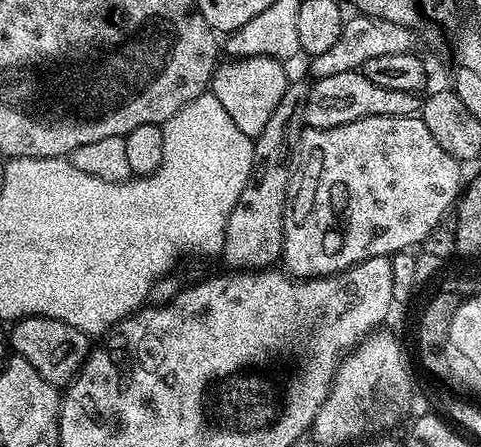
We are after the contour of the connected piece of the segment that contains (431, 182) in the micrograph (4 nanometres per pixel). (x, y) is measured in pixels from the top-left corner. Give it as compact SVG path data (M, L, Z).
M420 116L412 117L364 117L351 123L343 123L339 127L330 129L306 128L301 135L299 146L299 165L301 170L295 173L295 188L287 202L285 210L285 226L283 227L283 247L281 248L281 261L284 272L297 279L311 277L328 277L330 273L339 273L342 269L349 269L352 265L358 265L368 257L389 257L392 254L412 250L424 242L425 236L432 231L443 219L445 213L450 212L456 206L462 192L463 180L461 181L462 162L455 160L435 138L431 131L427 131L427 123L421 121Z

